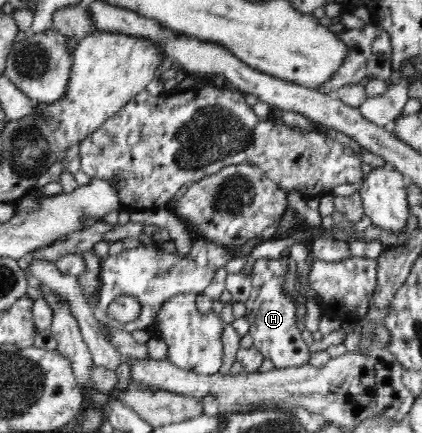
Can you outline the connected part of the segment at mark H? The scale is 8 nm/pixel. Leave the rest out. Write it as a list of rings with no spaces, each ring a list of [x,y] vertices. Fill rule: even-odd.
[[[287,257],[277,259],[260,258],[254,262],[251,277],[252,292],[246,305],[245,317],[249,321],[251,345],[263,354],[264,358],[271,359],[273,368],[303,366],[310,361],[308,344],[303,340],[301,331],[295,322],[295,304],[285,295],[284,284],[287,274]]]

